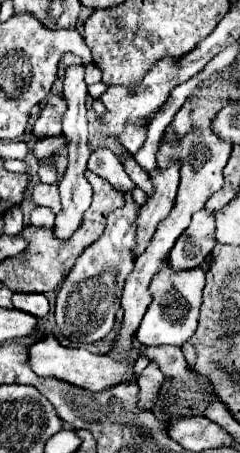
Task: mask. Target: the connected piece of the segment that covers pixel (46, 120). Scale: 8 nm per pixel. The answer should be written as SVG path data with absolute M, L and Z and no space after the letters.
M59 92L51 94L49 100L45 102L45 108L41 110L39 118L35 120L31 134L39 140L45 136L59 136L65 110L67 110L67 102L65 102L63 94L59 94Z

